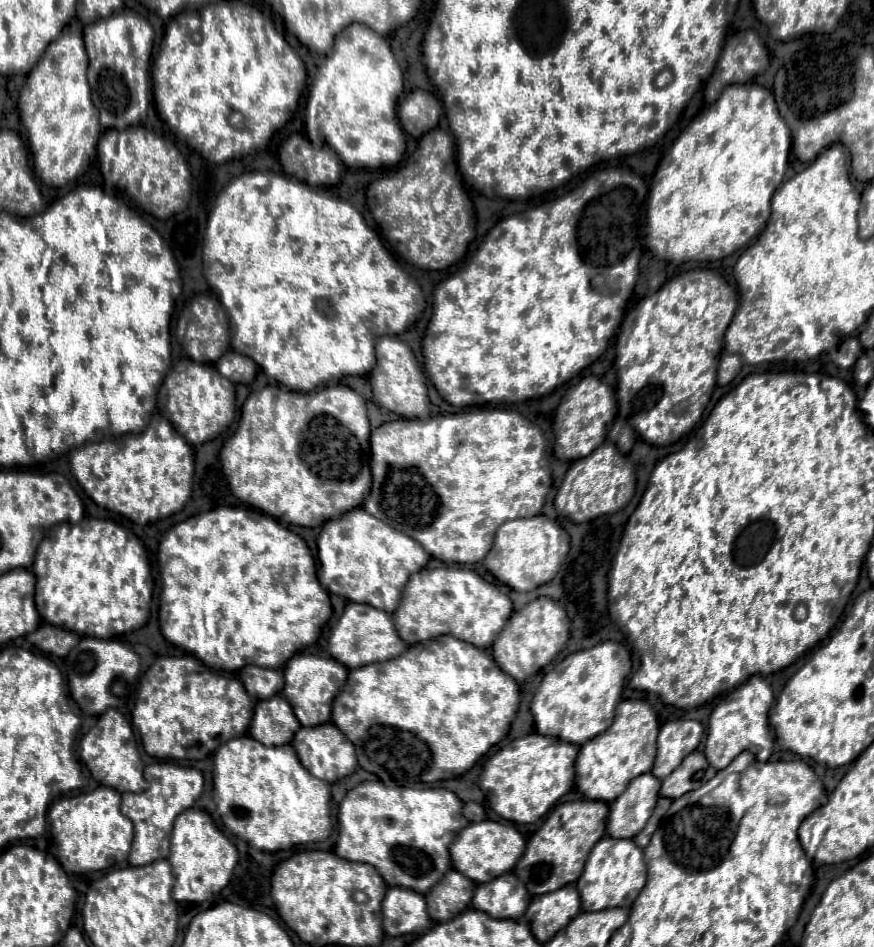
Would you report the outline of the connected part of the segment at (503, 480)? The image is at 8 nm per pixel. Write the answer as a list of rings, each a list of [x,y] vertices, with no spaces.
[[[489,406],[475,408],[471,411],[461,411],[451,416],[433,416],[427,420],[393,420],[385,422],[379,428],[371,432],[371,474],[373,474],[373,488],[365,500],[365,510],[379,518],[381,522],[387,522],[387,526],[403,532],[405,536],[417,540],[433,558],[443,560],[447,564],[475,564],[481,562],[487,552],[493,546],[495,530],[513,518],[529,518],[537,516],[545,504],[545,496],[551,488],[551,468],[547,466],[545,458],[545,438],[543,432],[533,422],[529,422],[525,416],[514,410],[501,410]]]

